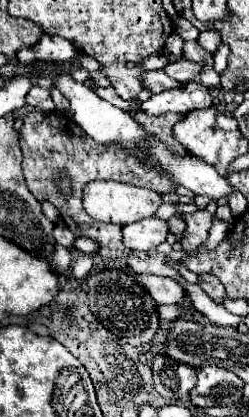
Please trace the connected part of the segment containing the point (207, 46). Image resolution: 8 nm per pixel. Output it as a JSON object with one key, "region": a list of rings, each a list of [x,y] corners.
{"region":[[[208,29],[208,31],[201,32],[197,40],[205,50],[214,53],[218,49],[222,37],[220,37],[220,33],[216,29]]]}

